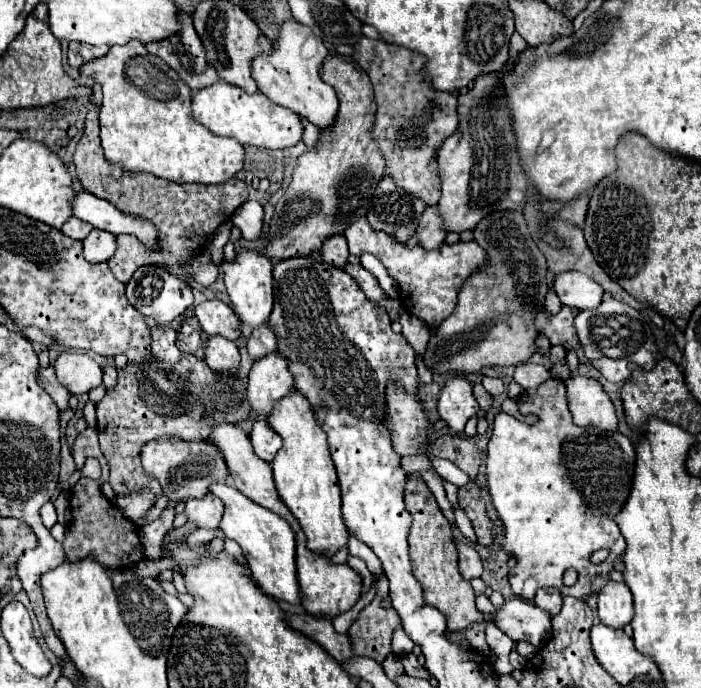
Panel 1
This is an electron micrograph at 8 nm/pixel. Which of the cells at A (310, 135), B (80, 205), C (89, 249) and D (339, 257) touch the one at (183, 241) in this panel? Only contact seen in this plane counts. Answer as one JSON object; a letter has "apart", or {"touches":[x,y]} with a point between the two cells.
{"A":"apart","B":{"touches":[136,215]},"C":{"touches":[116,249]},"D":"apart"}

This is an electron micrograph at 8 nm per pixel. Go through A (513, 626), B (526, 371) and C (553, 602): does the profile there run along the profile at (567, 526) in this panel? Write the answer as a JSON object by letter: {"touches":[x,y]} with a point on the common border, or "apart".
{"A":{"touches":[523,599]},"B":{"touches":[537,385]},"C":{"touches":[547,587]}}

